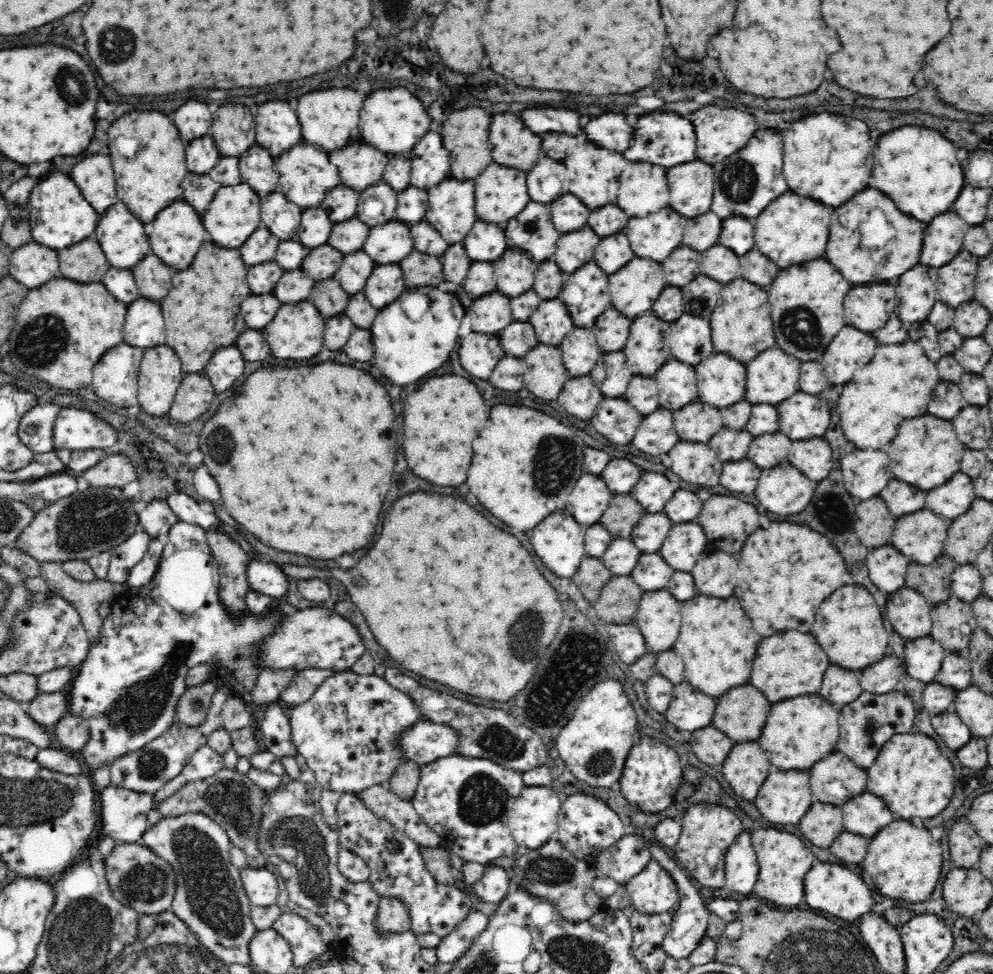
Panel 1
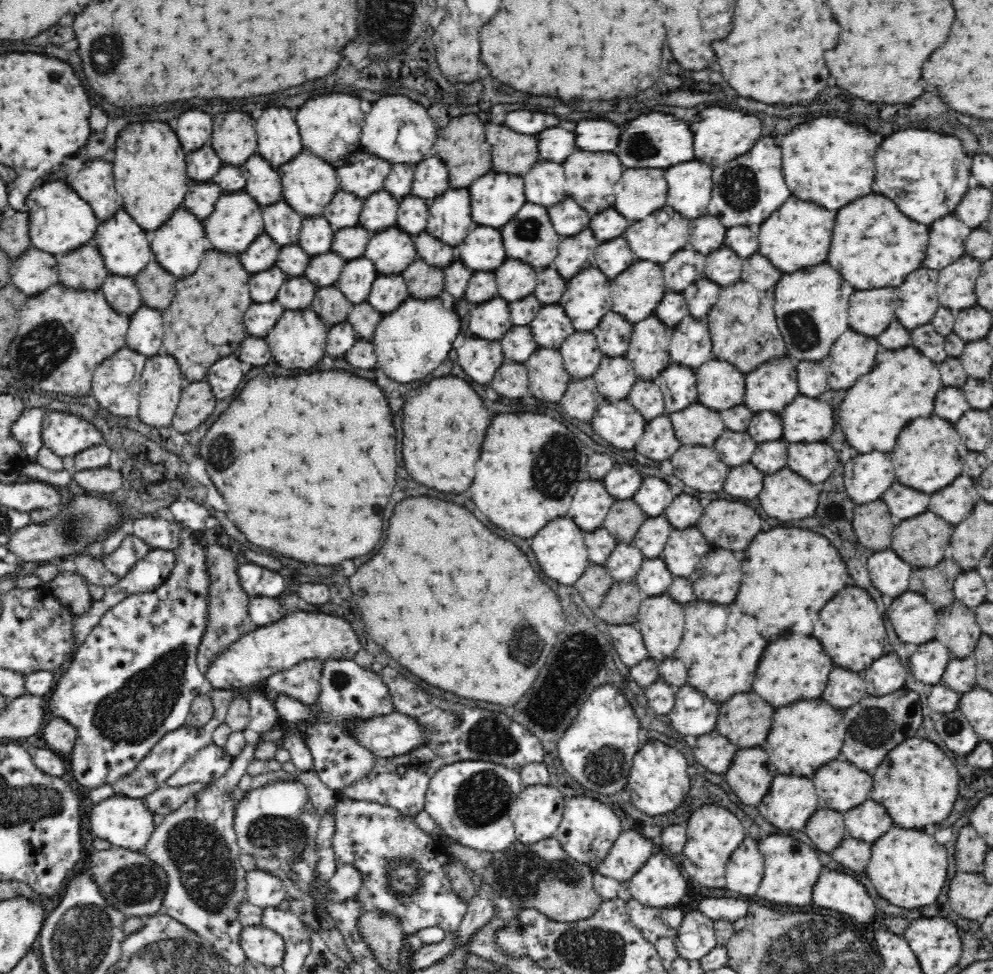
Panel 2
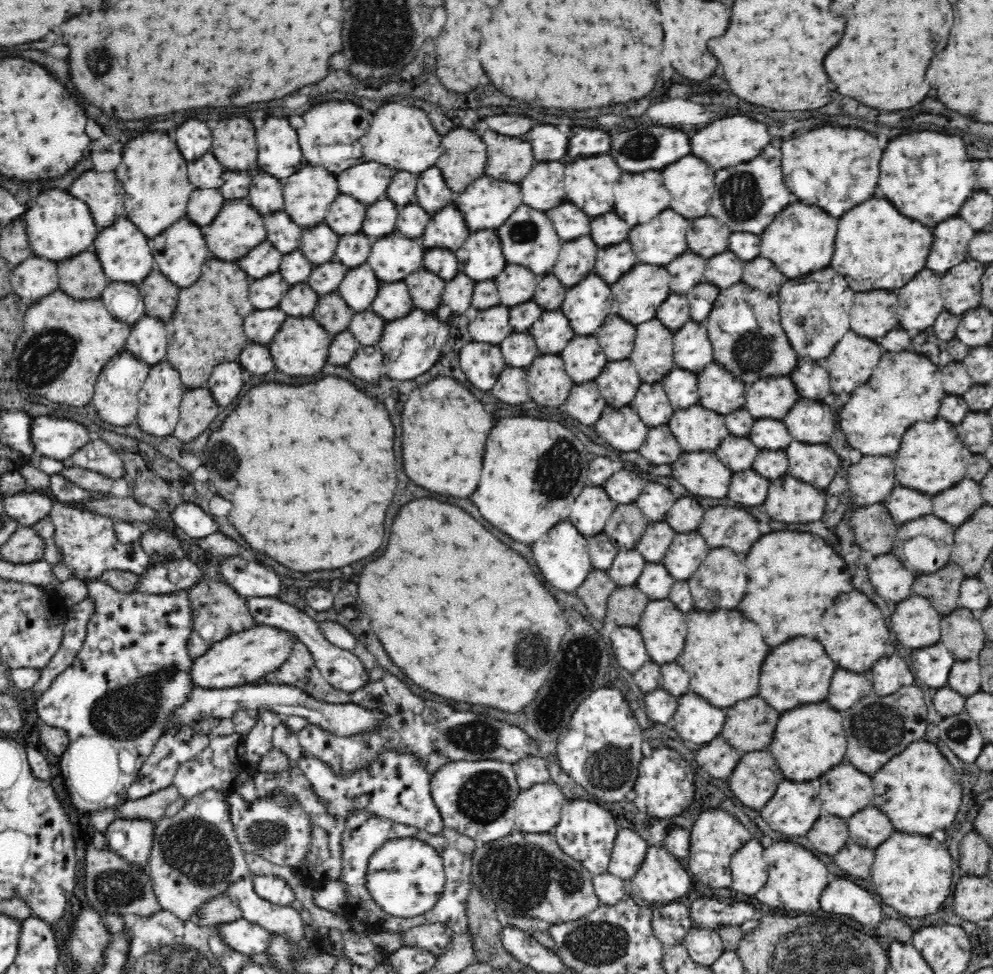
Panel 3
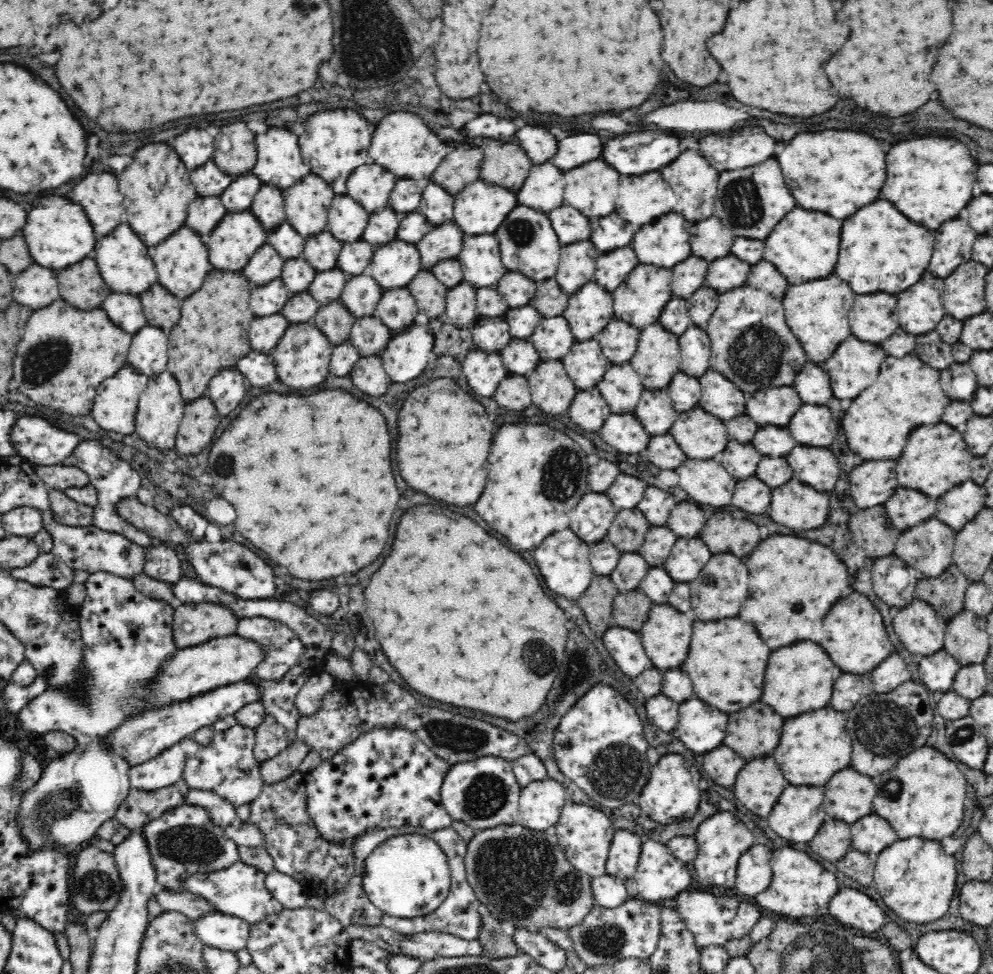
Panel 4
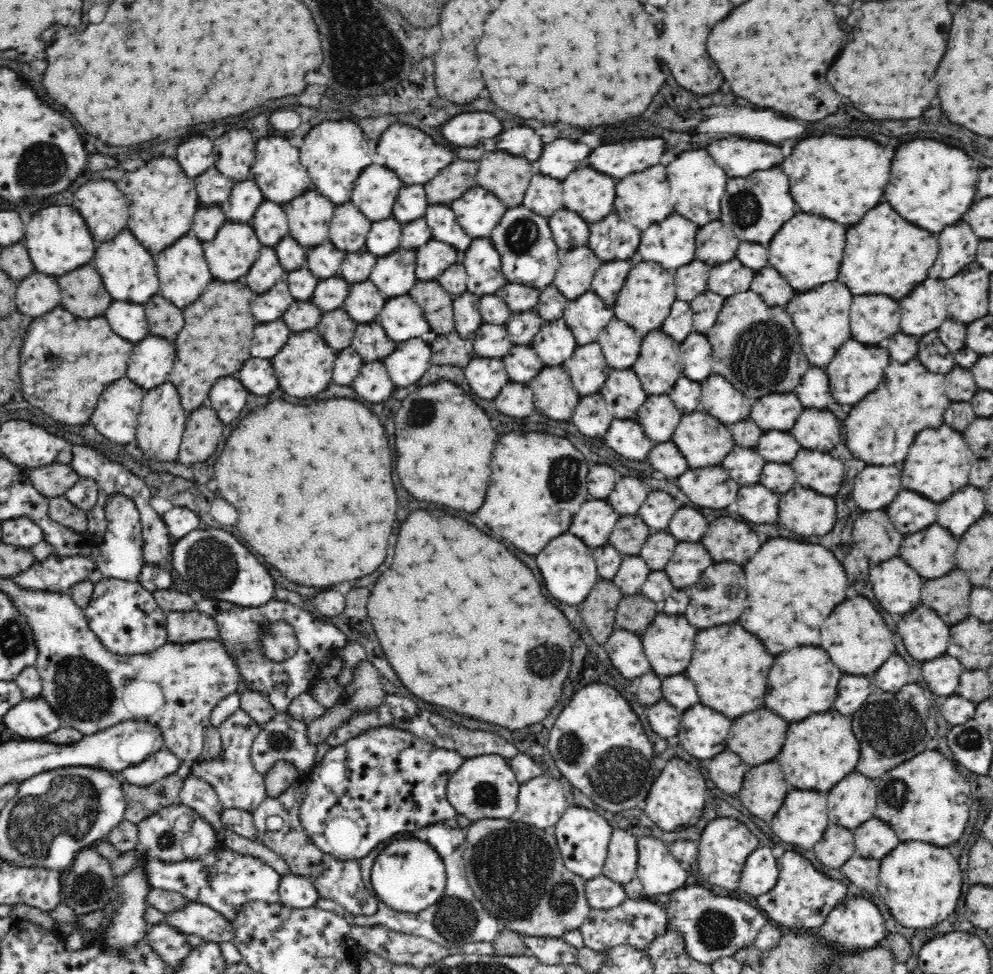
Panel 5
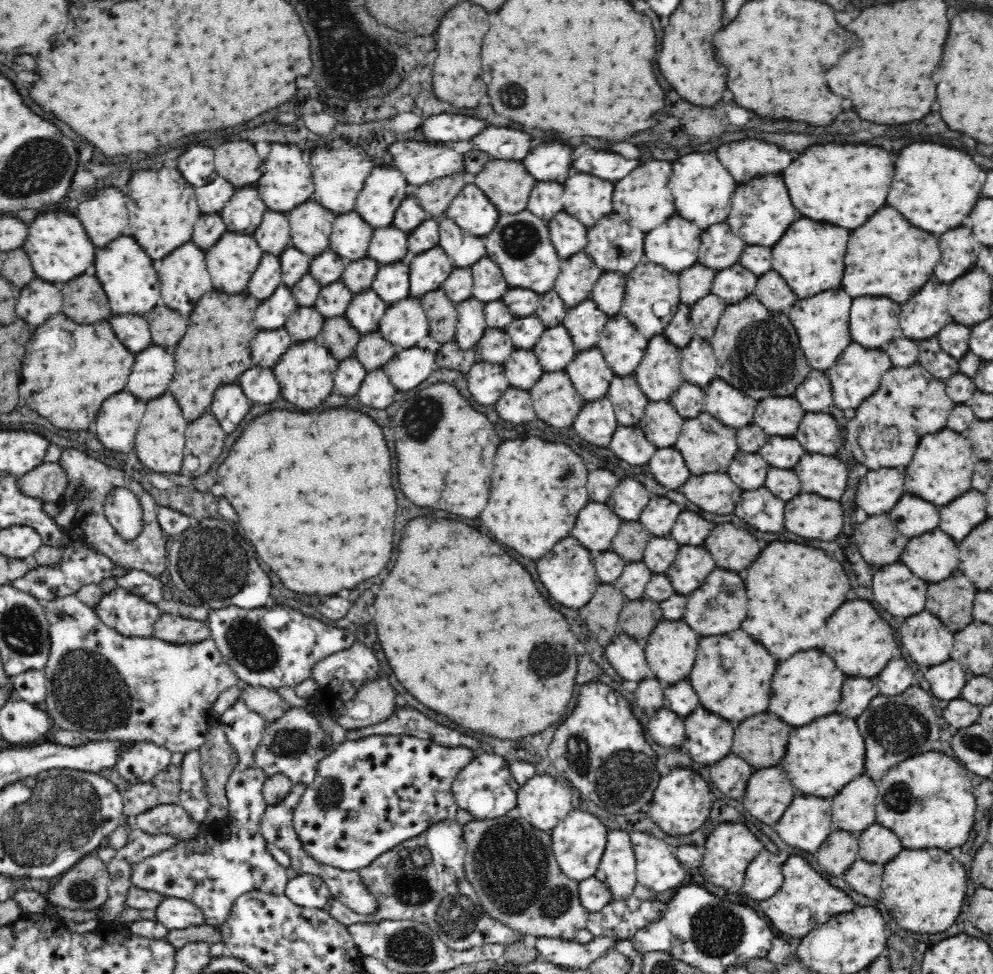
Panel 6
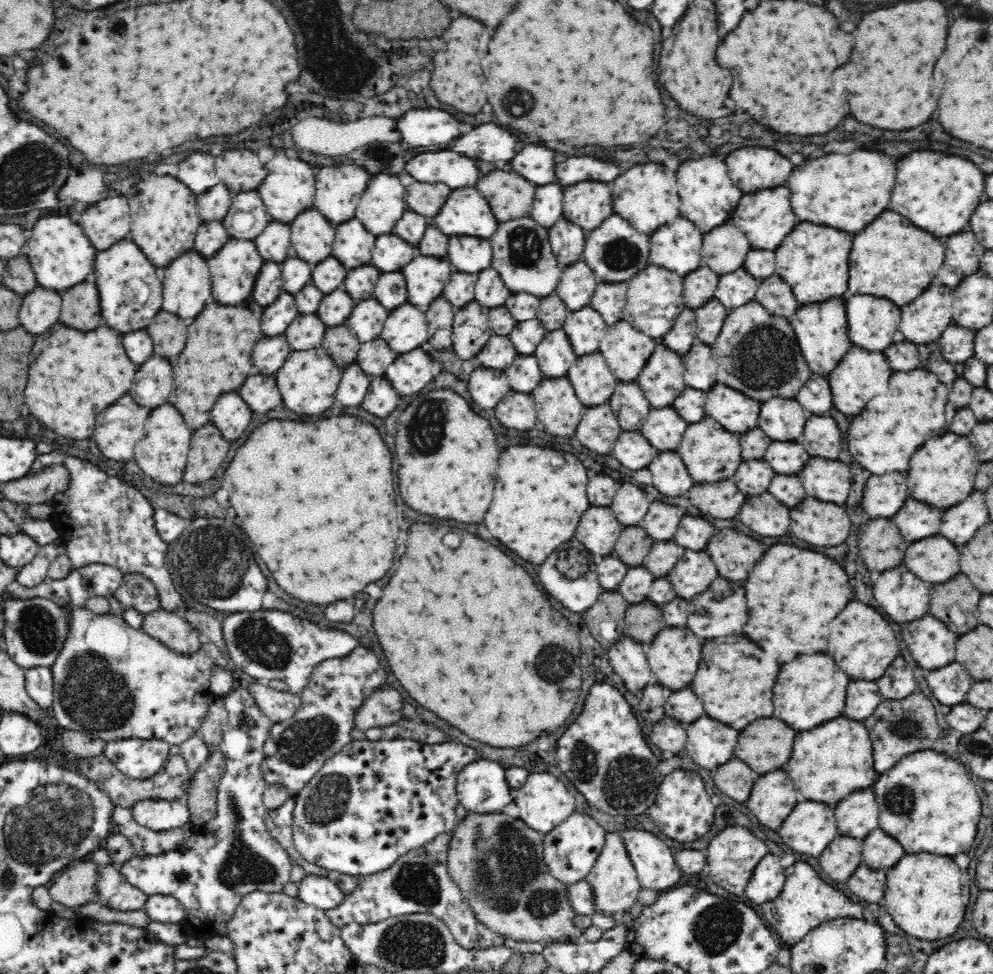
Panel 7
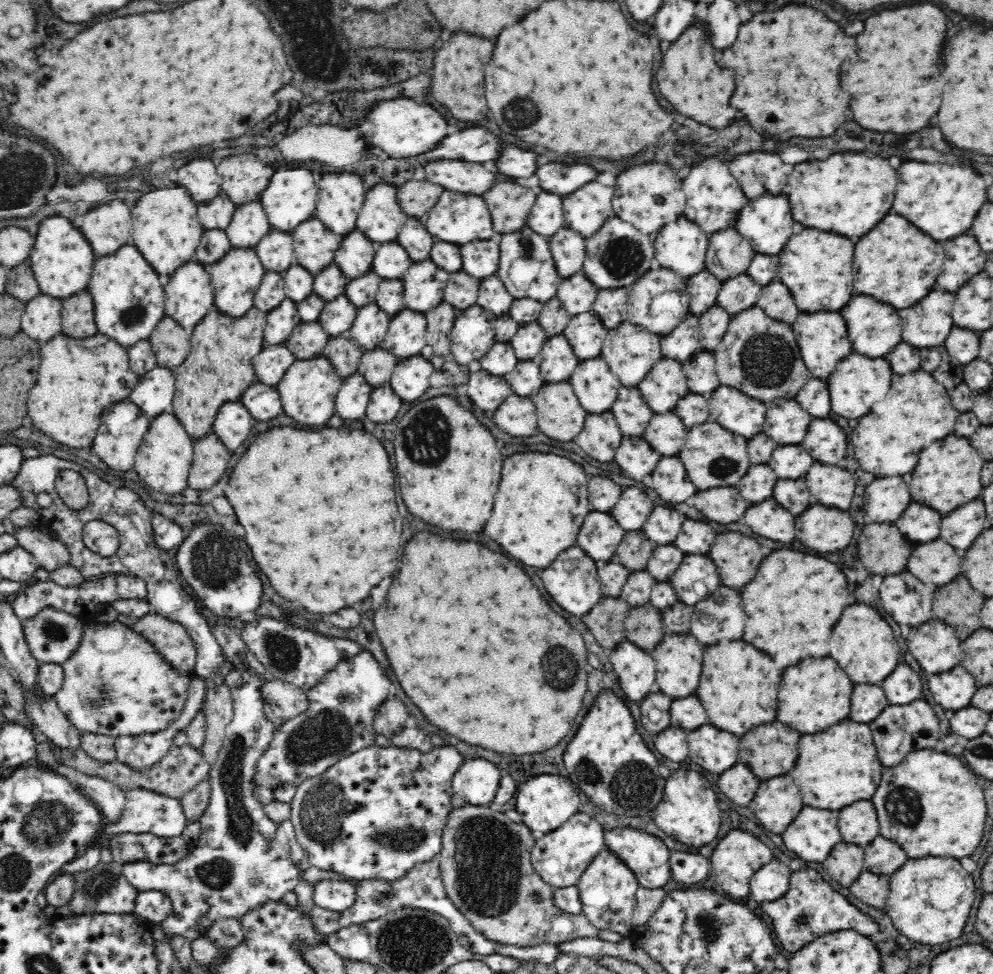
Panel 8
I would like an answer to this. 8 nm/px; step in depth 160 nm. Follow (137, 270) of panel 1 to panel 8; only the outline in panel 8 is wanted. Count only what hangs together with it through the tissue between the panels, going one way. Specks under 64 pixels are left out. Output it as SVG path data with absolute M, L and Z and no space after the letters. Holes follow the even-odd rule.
M165 315L156 324L148 340L159 366L178 366L190 354L190 334L170 316Z

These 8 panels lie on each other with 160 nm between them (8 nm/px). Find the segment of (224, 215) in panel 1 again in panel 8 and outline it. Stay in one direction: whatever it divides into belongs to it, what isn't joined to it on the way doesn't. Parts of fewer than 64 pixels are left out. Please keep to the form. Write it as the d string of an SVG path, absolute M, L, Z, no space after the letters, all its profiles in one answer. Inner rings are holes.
M232 247L218 262L210 264L212 288L216 294L216 306L220 312L238 318L246 314L254 304L254 294L262 282L266 269L253 248Z

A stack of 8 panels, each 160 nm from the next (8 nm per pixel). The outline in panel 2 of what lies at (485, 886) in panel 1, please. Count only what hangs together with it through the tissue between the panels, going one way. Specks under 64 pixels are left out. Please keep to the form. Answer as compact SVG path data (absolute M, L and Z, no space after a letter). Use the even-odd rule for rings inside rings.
M476 894L471 902L467 904L467 911L460 923L459 929L455 932L457 938L466 944L470 936L480 930L487 922L490 922L495 915L495 902L492 899L481 898Z

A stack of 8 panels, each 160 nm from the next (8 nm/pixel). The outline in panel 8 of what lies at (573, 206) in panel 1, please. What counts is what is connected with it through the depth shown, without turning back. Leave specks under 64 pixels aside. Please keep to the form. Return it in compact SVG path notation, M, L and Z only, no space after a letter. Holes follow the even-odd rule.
M564 226L556 230L548 241L560 278L568 278L582 270L586 254L584 236Z

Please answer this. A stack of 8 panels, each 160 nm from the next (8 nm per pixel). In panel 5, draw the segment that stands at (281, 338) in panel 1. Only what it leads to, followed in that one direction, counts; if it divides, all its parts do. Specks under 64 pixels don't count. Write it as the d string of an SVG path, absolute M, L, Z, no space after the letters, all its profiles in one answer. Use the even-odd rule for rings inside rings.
M317 329L291 331L286 344L280 348L278 354L274 354L271 363L274 366L275 375L278 377L279 386L286 394L296 398L310 398L318 392L326 390L332 379L333 364L336 360L337 350L330 348Z

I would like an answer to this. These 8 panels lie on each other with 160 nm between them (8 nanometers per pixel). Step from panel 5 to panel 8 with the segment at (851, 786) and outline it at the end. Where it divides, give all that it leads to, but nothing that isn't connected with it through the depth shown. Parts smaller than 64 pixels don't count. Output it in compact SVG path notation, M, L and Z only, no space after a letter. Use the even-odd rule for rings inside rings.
M868 800L846 806L838 812L838 826L843 841L865 847L879 834L874 804Z

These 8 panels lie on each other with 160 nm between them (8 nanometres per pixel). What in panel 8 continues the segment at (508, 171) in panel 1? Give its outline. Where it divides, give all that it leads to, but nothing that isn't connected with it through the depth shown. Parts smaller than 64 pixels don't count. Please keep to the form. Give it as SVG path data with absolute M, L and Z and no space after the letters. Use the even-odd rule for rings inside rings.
M445 189L436 206L427 212L422 221L428 232L438 241L467 245L472 241L497 239L498 233L493 229L491 214L484 202L482 196L468 196Z

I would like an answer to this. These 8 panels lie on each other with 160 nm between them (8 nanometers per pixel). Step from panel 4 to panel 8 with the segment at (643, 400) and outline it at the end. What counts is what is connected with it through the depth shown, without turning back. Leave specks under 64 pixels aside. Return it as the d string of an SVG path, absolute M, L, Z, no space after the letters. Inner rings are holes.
M653 414L649 424L650 426L646 426L644 438L658 454L674 456L680 452L686 438L686 426L676 414Z

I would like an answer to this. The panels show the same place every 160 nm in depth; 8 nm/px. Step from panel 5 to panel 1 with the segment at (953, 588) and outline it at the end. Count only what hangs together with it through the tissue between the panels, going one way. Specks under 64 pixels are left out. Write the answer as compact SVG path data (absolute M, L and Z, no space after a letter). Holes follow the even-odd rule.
M942 554L932 564L909 563L905 586L919 592L932 606L952 595L951 574L956 564Z

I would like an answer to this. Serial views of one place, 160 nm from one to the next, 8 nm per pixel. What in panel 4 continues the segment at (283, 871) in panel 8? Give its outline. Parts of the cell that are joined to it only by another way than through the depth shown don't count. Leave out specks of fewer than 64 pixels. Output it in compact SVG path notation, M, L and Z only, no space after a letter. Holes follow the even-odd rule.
M242 725L232 726L225 731L216 731L212 742L201 745L200 751L185 763L181 778L192 790L212 791L229 800L234 806L252 802L264 784L259 771L259 763L255 760L255 729ZM241 860L236 864L213 873L192 875L183 884L188 892L193 892L214 905L216 911L232 915L252 924L260 922L268 915L277 915L284 908L275 900L264 885L266 873L244 864Z

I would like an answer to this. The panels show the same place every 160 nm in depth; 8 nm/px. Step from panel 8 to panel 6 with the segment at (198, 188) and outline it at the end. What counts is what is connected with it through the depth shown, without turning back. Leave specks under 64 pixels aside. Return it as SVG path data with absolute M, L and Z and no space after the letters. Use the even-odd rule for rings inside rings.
M190 146L178 158L178 171L192 186L204 186L215 173L214 150L208 146Z

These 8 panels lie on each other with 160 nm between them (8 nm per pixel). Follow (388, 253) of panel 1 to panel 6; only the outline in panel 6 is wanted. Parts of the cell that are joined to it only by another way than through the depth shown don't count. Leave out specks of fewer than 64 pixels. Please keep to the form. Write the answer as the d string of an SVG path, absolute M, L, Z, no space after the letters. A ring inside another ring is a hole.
M408 259L396 260L390 264L379 264L379 270L372 280L371 288L387 302L394 304L410 297L410 267Z

